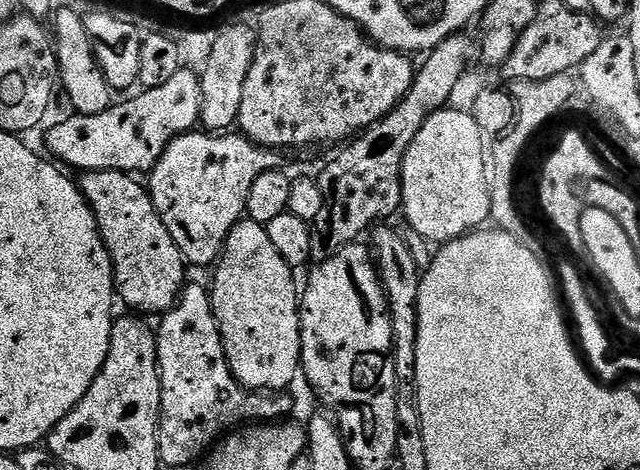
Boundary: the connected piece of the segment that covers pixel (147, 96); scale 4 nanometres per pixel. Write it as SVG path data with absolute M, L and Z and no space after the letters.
M181 67L178 75L170 83L162 83L162 87L144 89L137 97L121 105L113 103L98 115L76 113L66 118L49 131L48 149L61 166L69 165L64 166L69 170L101 173L117 169L119 173L144 175L156 166L174 138L193 132L200 125L201 107L200 78L188 67Z

